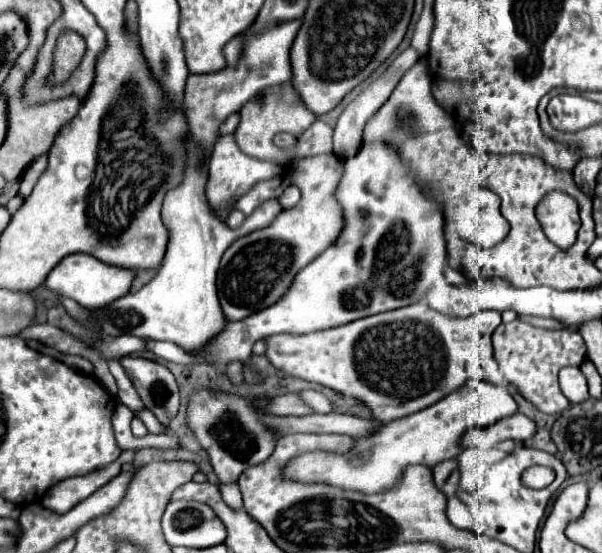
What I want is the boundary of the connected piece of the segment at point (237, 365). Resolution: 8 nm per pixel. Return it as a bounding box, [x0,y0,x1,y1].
[226,361,244,386]

